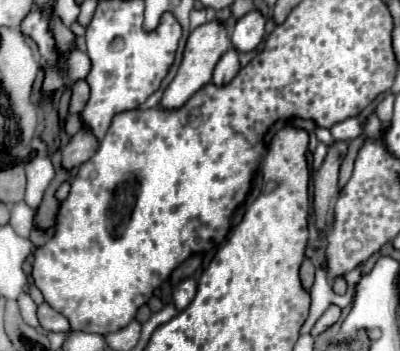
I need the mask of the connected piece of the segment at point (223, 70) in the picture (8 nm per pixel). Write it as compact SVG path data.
M232 47L228 49L222 59L216 63L216 69L214 69L214 83L216 85L224 85L224 83L230 83L230 79L234 79L234 75L240 71L240 53Z

